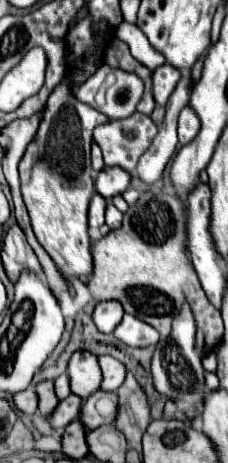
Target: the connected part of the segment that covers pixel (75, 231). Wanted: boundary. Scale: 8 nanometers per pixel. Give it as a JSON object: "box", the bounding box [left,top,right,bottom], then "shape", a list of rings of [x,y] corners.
{"box":[21,77,107,281],"shape":[[[65,77],[49,95],[39,131],[21,157],[21,195],[31,219],[33,233],[67,281],[71,277],[87,281],[87,277],[93,273],[91,237],[87,233],[87,207],[95,185],[91,179],[89,151],[93,127],[107,121],[107,115],[71,97],[71,89]]]}

